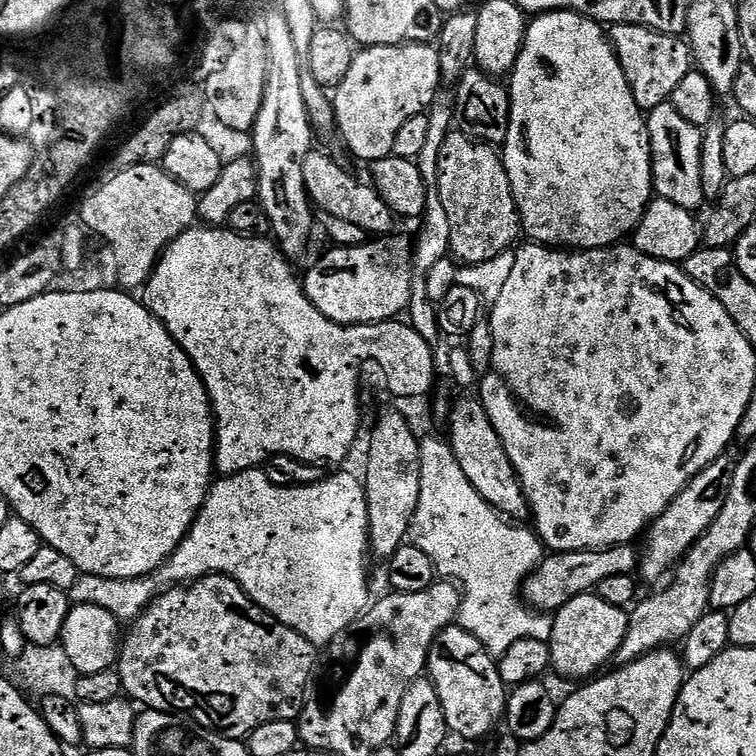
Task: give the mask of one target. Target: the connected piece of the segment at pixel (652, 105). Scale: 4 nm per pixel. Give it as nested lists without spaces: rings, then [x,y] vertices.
[[[641,24],[611,25],[610,39],[618,62],[626,74],[626,82],[630,82],[634,102],[638,102],[645,113],[669,103],[674,90],[678,90],[678,82],[686,78],[694,64],[689,45],[680,36],[671,36]]]

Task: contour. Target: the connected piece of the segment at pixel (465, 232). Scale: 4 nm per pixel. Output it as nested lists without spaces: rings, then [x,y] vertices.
[[[460,130],[450,131],[438,156],[438,192],[450,224],[450,252],[461,265],[486,262],[486,258],[509,251],[517,243],[516,235],[522,232],[520,211],[506,174],[503,155],[493,145],[474,140]]]

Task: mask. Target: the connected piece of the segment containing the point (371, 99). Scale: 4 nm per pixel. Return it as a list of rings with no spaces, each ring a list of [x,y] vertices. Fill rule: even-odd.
[[[431,43],[365,47],[355,53],[346,78],[334,89],[331,97],[333,110],[336,111],[335,131],[340,132],[345,146],[360,160],[371,162],[391,156],[398,130],[402,130],[403,124],[410,122],[410,118],[425,115],[441,88],[438,54]]]

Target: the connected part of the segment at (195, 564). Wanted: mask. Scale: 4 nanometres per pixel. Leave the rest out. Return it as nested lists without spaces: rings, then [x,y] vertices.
[[[263,467],[248,468],[244,472],[239,472],[233,476],[225,476],[217,479],[208,490],[208,496],[204,499],[204,504],[200,508],[196,520],[192,523],[192,529],[186,534],[186,538],[174,550],[174,554],[164,563],[163,568],[152,573],[151,576],[134,578],[133,580],[115,580],[114,578],[102,578],[101,576],[86,576],[81,574],[74,582],[70,593],[72,604],[93,604],[102,606],[102,610],[110,610],[110,614],[116,616],[117,621],[131,622],[140,617],[140,613],[148,607],[151,600],[155,600],[158,590],[167,590],[177,586],[183,586],[193,580],[200,580],[204,576],[230,576],[242,586],[245,594],[262,610],[266,610],[278,622],[290,626],[302,638],[306,638],[313,646],[323,646],[342,630],[346,630],[359,618],[363,616],[369,607],[368,600],[368,560],[370,561],[370,549],[368,546],[368,504],[364,486],[359,475],[351,476],[345,470],[337,471],[335,474],[328,474],[325,480],[320,480],[317,484],[304,484],[301,488],[283,488],[280,484],[275,484],[270,477],[264,473]]]

